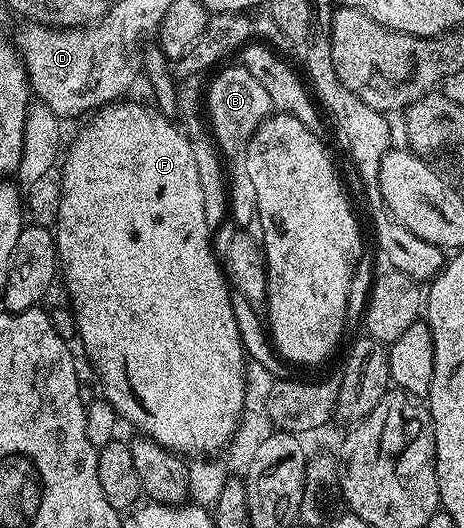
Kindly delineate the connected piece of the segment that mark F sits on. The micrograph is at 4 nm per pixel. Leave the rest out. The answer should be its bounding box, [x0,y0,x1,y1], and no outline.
[55,100,247,456]

